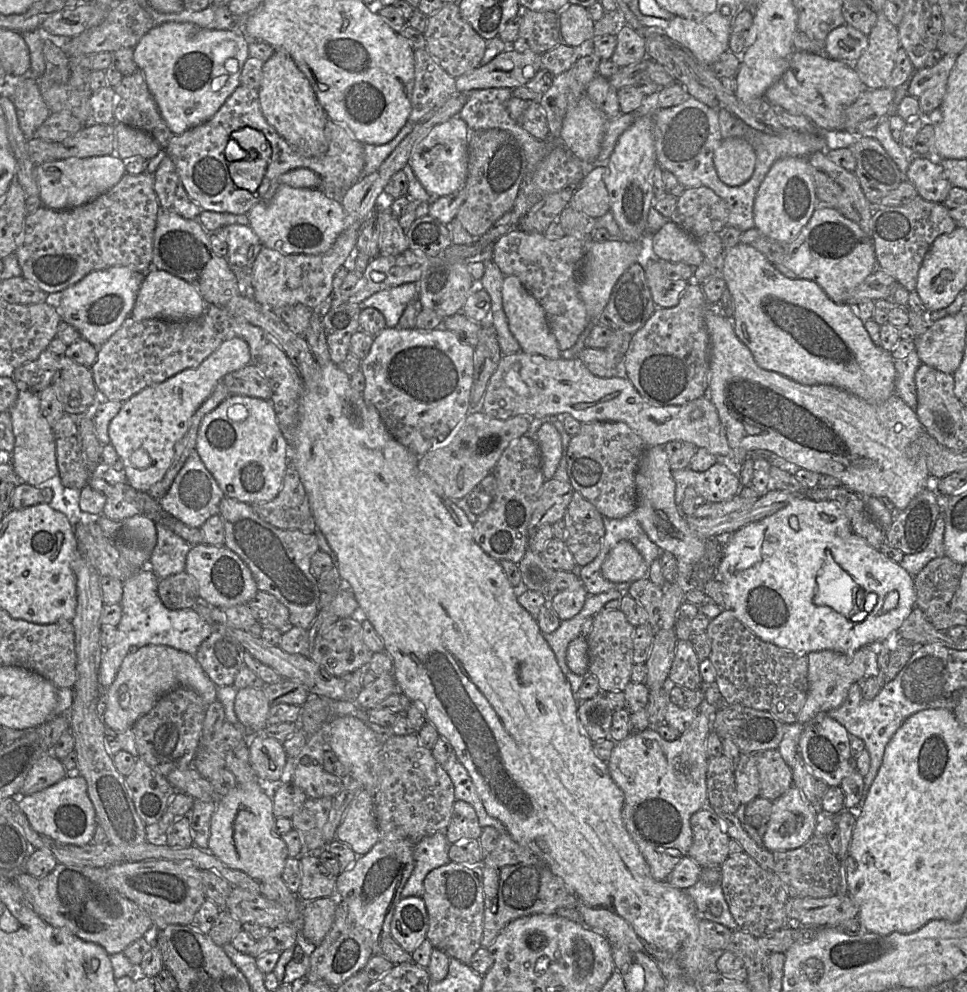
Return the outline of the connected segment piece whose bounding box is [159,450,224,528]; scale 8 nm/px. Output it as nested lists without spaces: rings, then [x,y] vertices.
[[[194,450],[178,472],[168,492],[159,500],[163,510],[192,528],[200,528],[211,516],[219,514],[224,493]]]

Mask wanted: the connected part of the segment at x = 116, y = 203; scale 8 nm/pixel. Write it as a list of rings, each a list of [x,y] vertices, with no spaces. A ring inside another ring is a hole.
[[[146,171],[138,175],[132,175],[126,172],[114,187],[83,206],[66,210],[53,210],[45,206],[41,206],[34,213],[26,215],[22,237],[15,251],[22,270],[22,276],[31,283],[36,284],[47,294],[60,294],[63,290],[76,284],[92,271],[102,270],[114,266],[124,266],[138,272],[145,272],[148,268],[150,268],[152,263],[154,230],[156,227],[159,209],[160,206],[154,189],[154,174],[150,174]]]

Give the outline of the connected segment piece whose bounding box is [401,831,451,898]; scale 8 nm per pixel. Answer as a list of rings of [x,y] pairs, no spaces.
[[[446,831],[426,836],[415,844],[413,853],[415,866],[402,890],[402,898],[423,896],[424,881],[428,873],[450,862],[450,846]]]

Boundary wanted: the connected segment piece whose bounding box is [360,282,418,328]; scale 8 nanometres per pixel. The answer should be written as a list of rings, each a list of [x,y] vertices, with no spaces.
[[[409,282],[379,291],[361,303],[361,309],[372,307],[385,318],[386,327],[398,328],[398,322],[411,302],[418,301],[418,283]]]

